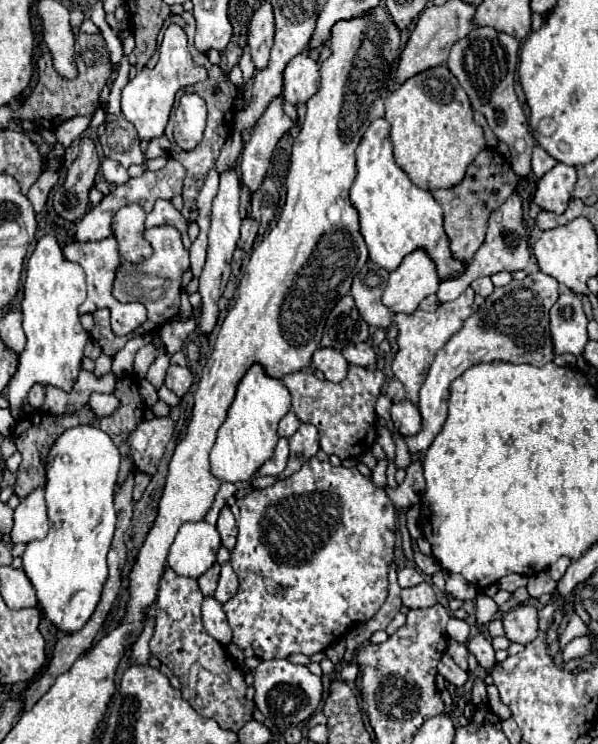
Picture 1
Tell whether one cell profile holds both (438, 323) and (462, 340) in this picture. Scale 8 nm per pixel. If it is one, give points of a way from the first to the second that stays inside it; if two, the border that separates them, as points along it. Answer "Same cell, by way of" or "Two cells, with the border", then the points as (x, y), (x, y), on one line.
Two cells, with the border (418, 406), (421, 387), (427, 378), (427, 373), (437, 351), (461, 329), (463, 323), (473, 313), (478, 311), (478, 307)

